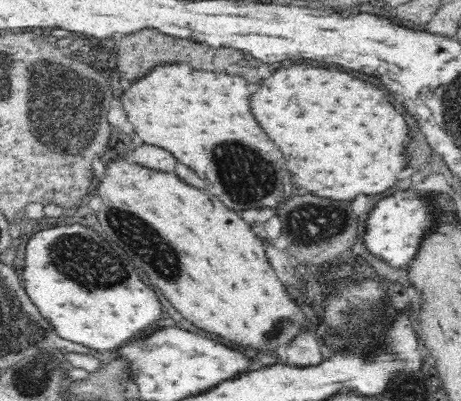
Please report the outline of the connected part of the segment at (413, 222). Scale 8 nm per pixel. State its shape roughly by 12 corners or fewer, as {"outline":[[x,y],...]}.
{"outline":[[397,192],[365,220],[369,254],[395,267],[431,226],[421,197]]}

